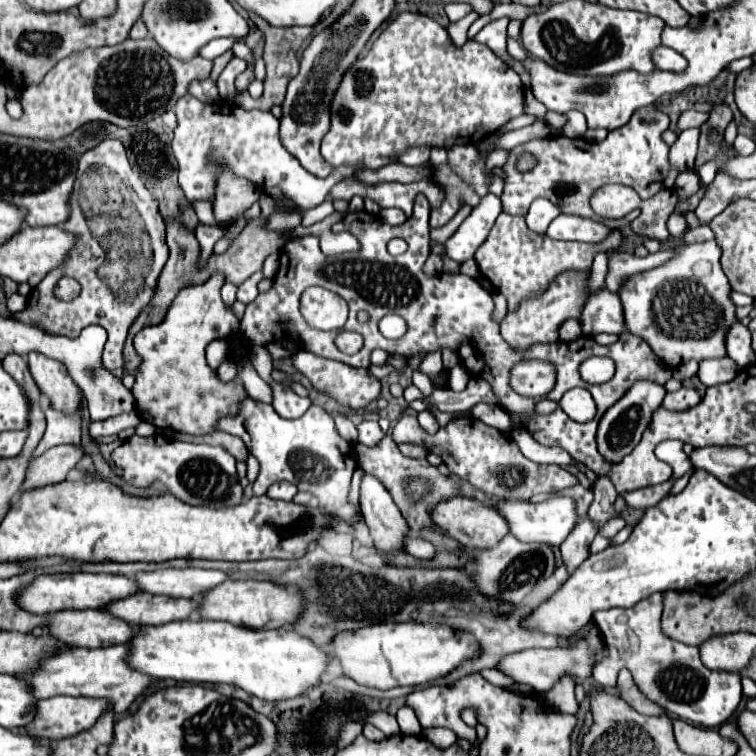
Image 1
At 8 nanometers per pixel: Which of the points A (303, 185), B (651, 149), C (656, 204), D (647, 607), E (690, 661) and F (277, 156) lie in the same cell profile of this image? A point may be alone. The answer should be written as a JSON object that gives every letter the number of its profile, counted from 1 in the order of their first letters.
{"A":1,"B":2,"C":3,"D":4,"E":4,"F":1}

